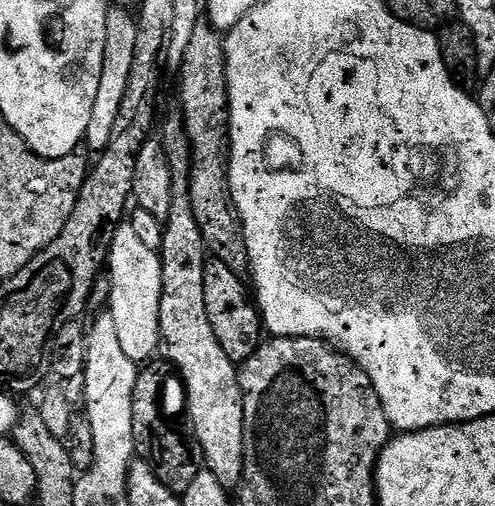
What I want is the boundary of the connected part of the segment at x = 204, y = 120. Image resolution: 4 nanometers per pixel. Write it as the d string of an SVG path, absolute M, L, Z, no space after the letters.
M201 20L188 43L179 71L181 77L181 110L187 140L191 144L191 177L189 199L203 232L205 249L236 274L249 270L249 252L245 229L233 203L229 187L229 59L222 31Z

